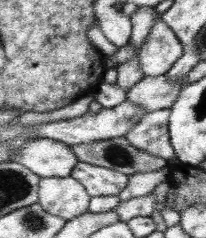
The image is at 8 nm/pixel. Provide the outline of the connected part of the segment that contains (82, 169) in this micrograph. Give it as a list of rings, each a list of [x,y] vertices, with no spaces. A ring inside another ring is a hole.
[[[82,161],[77,162],[70,176],[82,183],[89,195],[94,196],[119,195],[128,182],[128,175],[123,172]]]

